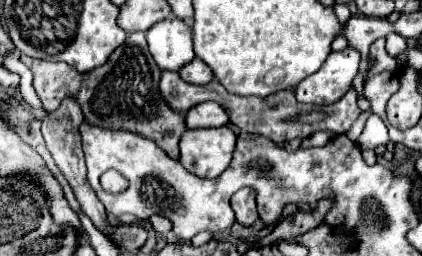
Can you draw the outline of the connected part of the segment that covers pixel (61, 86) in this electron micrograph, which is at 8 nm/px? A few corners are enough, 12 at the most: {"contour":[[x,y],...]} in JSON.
{"contour":[[144,32],[100,68],[22,56],[46,112],[152,138],[178,160],[184,116],[158,92]]}

